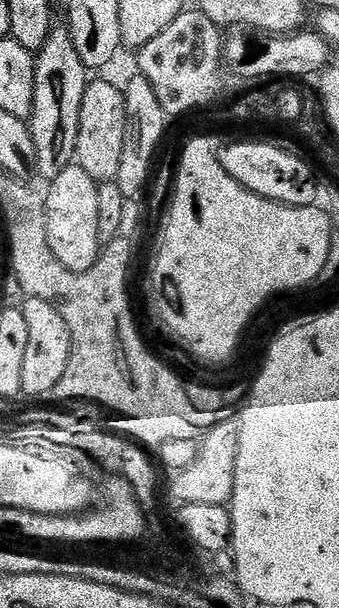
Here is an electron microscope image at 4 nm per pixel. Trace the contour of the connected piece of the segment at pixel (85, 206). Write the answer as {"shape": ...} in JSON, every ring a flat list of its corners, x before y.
{"shape":[[69,164,54,179,44,198,48,247,68,270,88,270,94,267,101,254,102,243,98,232,98,192,101,183,80,166]]}

